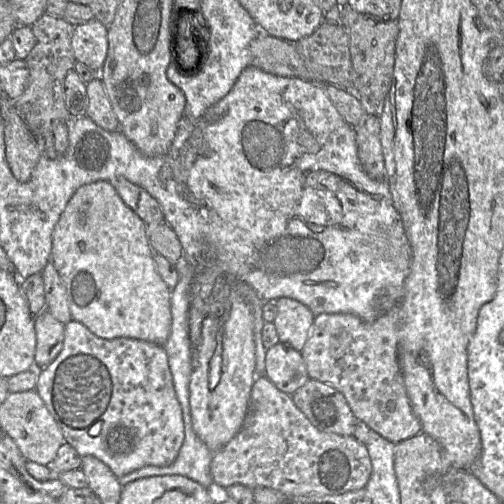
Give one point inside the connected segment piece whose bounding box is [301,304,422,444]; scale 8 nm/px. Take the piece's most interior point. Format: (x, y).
(360, 359)

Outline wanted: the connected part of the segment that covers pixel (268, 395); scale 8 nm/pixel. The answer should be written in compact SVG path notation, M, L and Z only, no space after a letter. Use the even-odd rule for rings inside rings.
M257 375L243 425L226 445L213 453L210 472L213 482L225 488L242 484L250 489L268 487L291 495L326 496L366 488L372 472L372 463L366 445L354 436L317 429L295 406L291 395L277 389L265 375Z

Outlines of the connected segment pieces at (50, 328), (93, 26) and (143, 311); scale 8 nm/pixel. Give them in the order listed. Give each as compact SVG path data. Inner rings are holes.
M48 311L34 317L36 334L35 370L51 364L63 348L64 324L56 320Z
M97 20L77 25L71 45L76 62L86 65L98 76L108 53L108 27Z
M97 181L78 188L52 236L51 262L62 280L72 319L103 339L131 338L164 345L172 325L170 288L159 275L154 252L143 220L120 198L108 181Z

